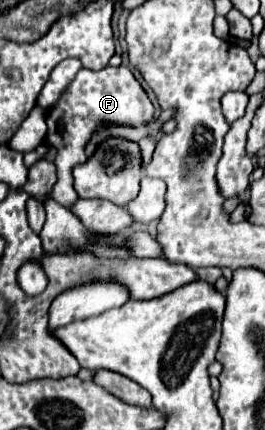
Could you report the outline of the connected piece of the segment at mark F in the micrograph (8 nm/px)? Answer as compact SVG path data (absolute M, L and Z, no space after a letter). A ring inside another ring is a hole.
M105 67L101 71L89 71L81 69L67 91L63 93L63 99L55 103L51 109L47 109L47 135L45 143L49 147L57 149L55 155L55 167L57 167L57 183L53 187L53 199L61 203L63 207L69 207L77 201L77 193L73 189L73 167L79 163L85 163L85 145L93 137L95 131L107 125L125 125L125 127L141 127L151 123L155 117L155 107L149 101L147 93L143 91L141 83L133 77L131 69L121 67Z

